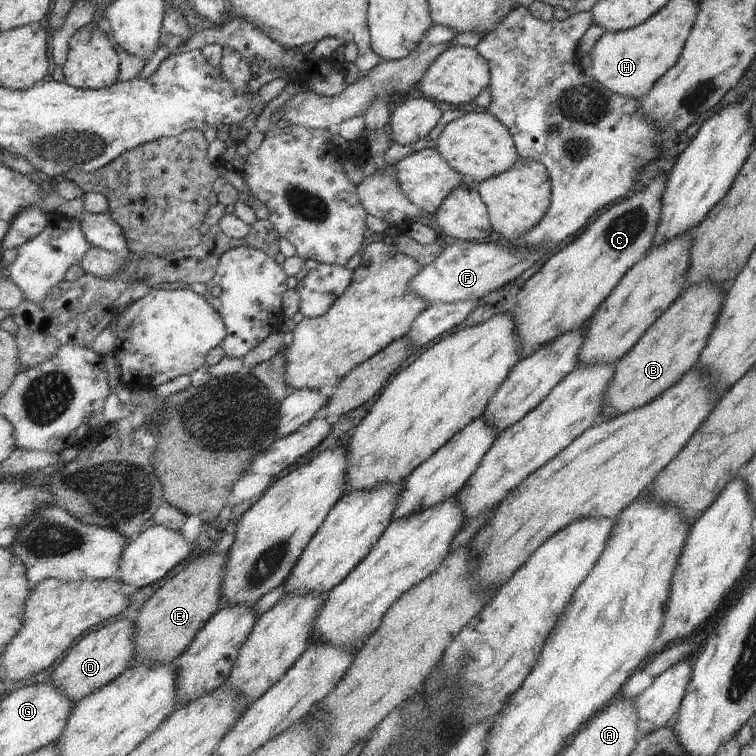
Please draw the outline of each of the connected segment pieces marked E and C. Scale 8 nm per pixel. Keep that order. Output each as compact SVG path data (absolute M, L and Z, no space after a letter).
M213 550L195 559L154 592L133 616L136 625L134 635L136 658L130 667L137 666L139 663L171 665L187 651L187 648L190 648L197 634L222 608L222 585L227 562L227 552L216 554Z
M655 176L647 188L641 190L640 193L625 197L603 210L604 212L599 214L587 230L560 252L549 257L540 270L526 282L517 293L517 304L511 309L516 317L518 334L524 345L522 358L531 356L560 335L588 325L605 300L608 300L617 289L617 284L638 262L644 259L652 248L652 239L660 220L666 184L665 176Z

